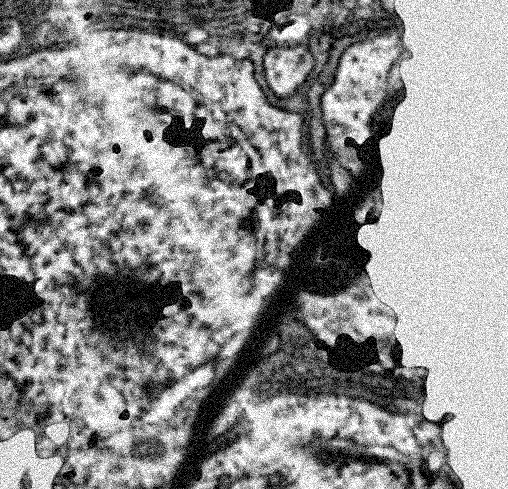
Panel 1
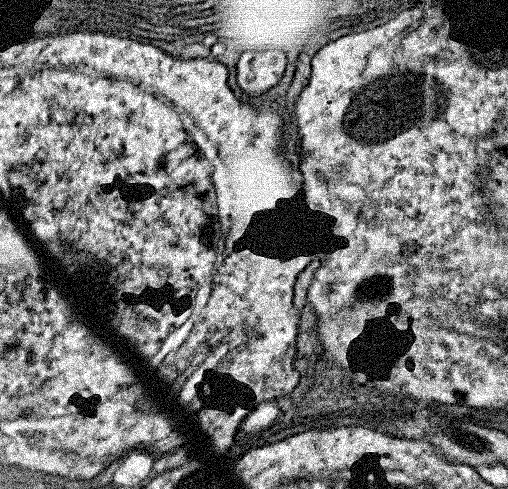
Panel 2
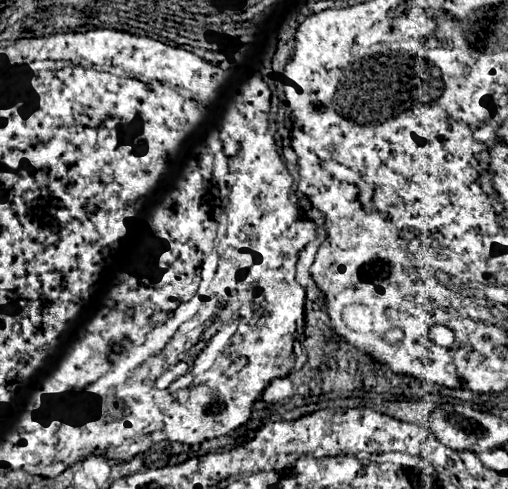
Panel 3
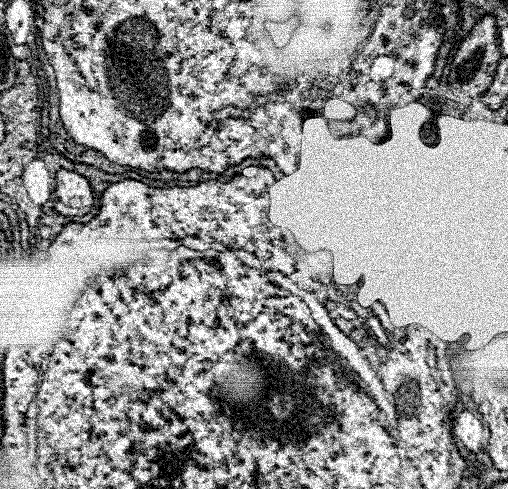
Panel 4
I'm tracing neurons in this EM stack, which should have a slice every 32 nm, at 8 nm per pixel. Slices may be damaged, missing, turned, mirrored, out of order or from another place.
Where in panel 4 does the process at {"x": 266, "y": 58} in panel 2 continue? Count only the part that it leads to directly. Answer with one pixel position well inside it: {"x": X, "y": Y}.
{"x": 73, "y": 197}

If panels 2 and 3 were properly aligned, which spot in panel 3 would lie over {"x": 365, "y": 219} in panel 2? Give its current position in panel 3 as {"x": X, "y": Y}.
{"x": 360, "y": 204}

